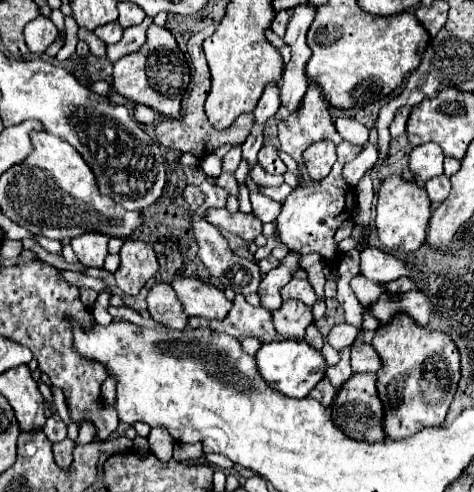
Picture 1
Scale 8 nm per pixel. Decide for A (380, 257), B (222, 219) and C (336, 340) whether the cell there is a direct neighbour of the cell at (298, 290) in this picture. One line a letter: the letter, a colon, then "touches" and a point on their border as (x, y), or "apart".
A: apart
B: apart
C: apart

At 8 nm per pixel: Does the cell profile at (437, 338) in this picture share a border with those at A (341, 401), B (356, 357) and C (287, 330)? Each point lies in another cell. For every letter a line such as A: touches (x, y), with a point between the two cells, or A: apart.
A: touches (382, 406)
B: touches (377, 354)
C: apart

